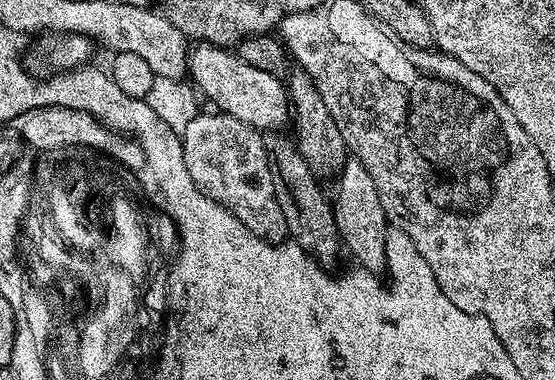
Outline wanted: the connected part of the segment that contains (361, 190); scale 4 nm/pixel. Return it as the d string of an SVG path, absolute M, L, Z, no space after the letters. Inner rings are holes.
M346 158L345 164L341 166L341 171L336 175L335 182L331 187L331 202L333 204L333 216L337 226L337 234L343 244L344 250L350 251L354 255L356 262L367 271L381 273L386 270L385 266L385 236L387 234L387 220L385 210L379 201L379 193L375 189L375 181L371 181L371 173L363 169L363 165L357 159Z

